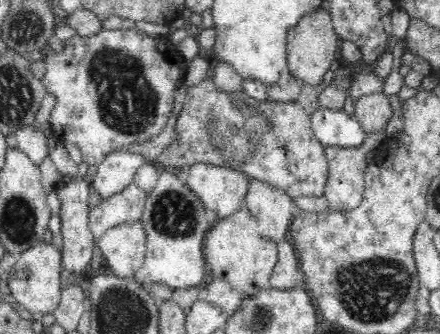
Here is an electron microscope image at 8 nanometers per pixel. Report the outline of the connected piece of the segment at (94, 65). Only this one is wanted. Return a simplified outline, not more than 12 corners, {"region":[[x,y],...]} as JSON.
{"region":[[137,27],[45,51],[56,139],[97,166],[157,136],[182,80]]}

